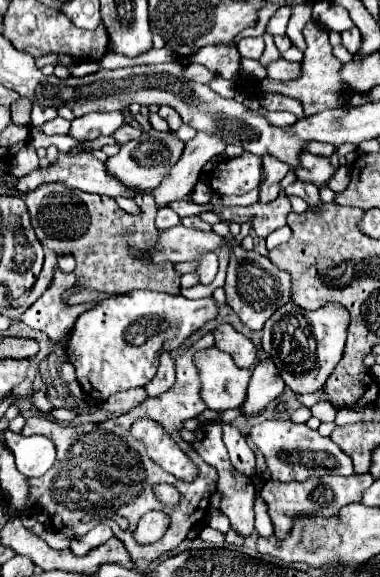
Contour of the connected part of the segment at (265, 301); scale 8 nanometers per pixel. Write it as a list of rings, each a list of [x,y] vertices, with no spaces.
[[[242,246],[234,248],[230,256],[226,276],[226,302],[238,314],[238,318],[252,330],[262,330],[264,322],[282,306],[292,300],[292,276],[274,266],[266,256],[258,252],[246,252]]]

